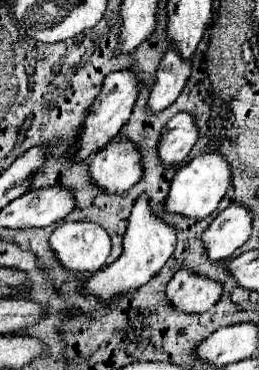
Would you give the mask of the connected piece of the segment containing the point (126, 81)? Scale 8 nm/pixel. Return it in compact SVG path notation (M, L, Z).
M134 69L114 71L114 73L110 73L104 79L104 87L102 87L100 95L96 97L96 101L94 101L94 105L92 105L88 117L86 117L84 131L80 135L78 153L76 153L78 159L86 159L90 153L102 149L106 143L110 143L118 135L120 127L132 115L132 109L134 109L136 99L138 99L138 93L140 93L140 87L142 87L142 79L140 79L140 75Z

